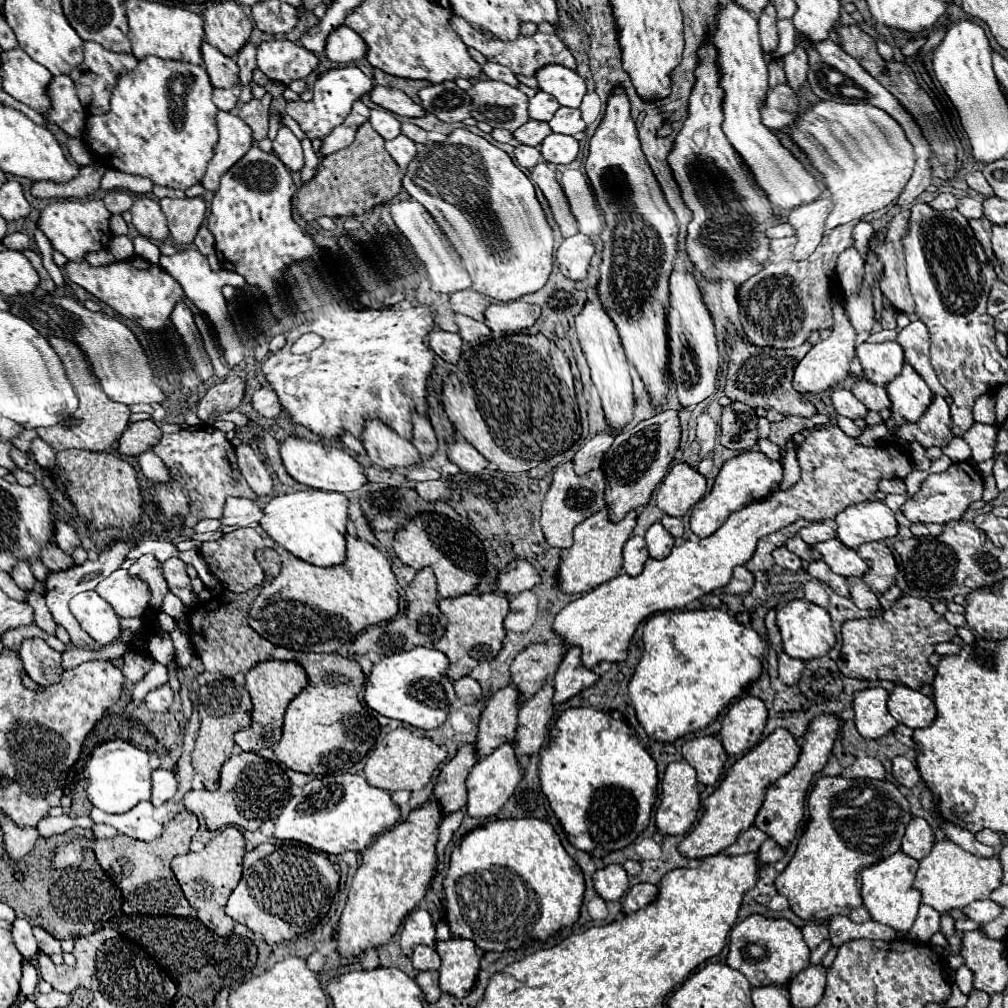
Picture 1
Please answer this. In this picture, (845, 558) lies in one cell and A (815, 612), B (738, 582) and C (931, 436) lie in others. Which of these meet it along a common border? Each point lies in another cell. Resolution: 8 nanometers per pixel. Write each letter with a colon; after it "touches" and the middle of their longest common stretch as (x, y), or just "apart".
A: apart
B: apart
C: apart

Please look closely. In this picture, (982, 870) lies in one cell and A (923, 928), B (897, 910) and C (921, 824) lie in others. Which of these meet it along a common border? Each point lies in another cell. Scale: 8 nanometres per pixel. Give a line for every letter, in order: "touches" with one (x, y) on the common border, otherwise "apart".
A: touches (932, 907)
B: touches (914, 880)
C: touches (928, 852)

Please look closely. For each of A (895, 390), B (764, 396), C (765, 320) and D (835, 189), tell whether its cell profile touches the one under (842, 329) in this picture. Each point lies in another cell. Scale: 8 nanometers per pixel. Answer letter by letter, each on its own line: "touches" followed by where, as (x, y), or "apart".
A: apart
B: touches (794, 370)
C: touches (832, 321)
D: apart

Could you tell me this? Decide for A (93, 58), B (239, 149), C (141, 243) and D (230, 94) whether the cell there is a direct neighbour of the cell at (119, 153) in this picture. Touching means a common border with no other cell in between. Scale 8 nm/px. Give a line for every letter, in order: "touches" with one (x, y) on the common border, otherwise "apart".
A: touches (112, 90)
B: touches (214, 146)
C: apart
D: touches (212, 100)

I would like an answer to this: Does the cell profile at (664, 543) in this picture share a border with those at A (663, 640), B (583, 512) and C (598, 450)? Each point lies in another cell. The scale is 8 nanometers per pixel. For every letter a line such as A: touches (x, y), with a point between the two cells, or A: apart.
A: apart
B: apart
C: apart

